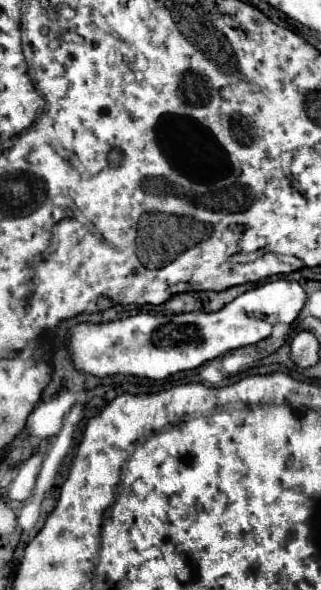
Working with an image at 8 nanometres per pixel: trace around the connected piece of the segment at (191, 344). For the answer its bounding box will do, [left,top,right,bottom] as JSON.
[65,280,305,380]

